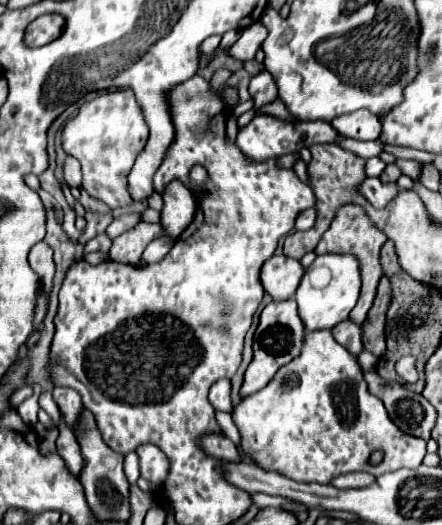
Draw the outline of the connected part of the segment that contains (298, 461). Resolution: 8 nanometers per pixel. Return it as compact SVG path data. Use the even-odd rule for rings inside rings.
M327 329L307 333L301 355L283 365L267 387L245 397L233 409L233 421L241 433L243 455L253 459L261 469L275 471L293 481L331 483L341 473L351 471L367 471L379 477L381 473L395 471L399 467L419 467L425 457L425 441L399 431L399 427L385 413L381 399L367 391L357 359L351 357ZM375 451L383 453L381 465L371 465L369 461Z

